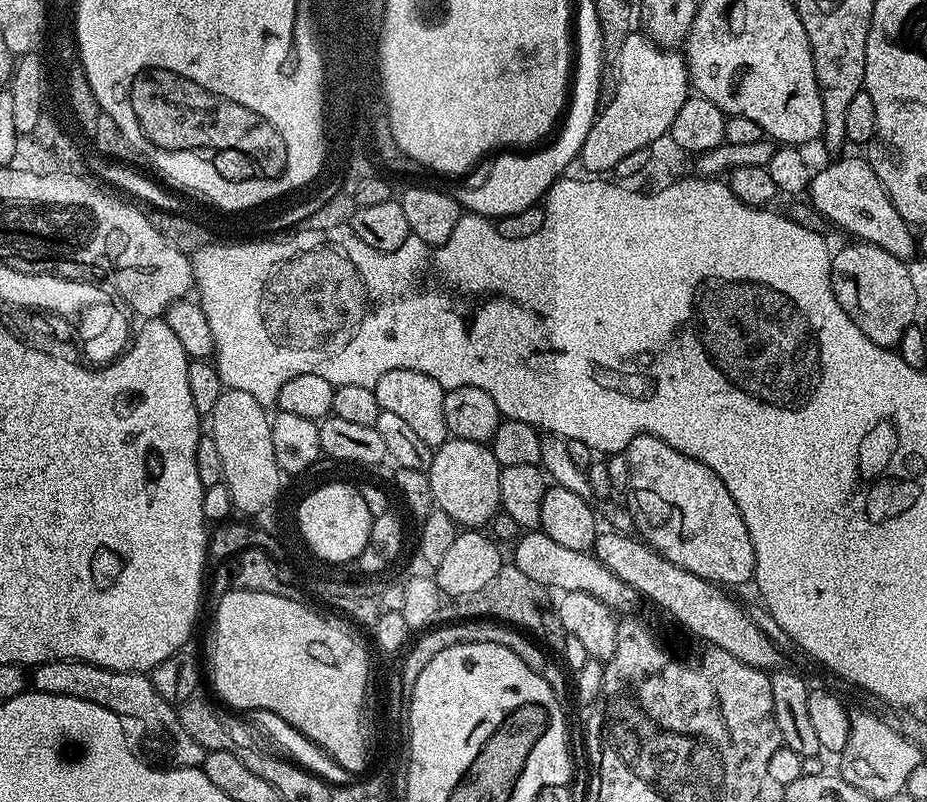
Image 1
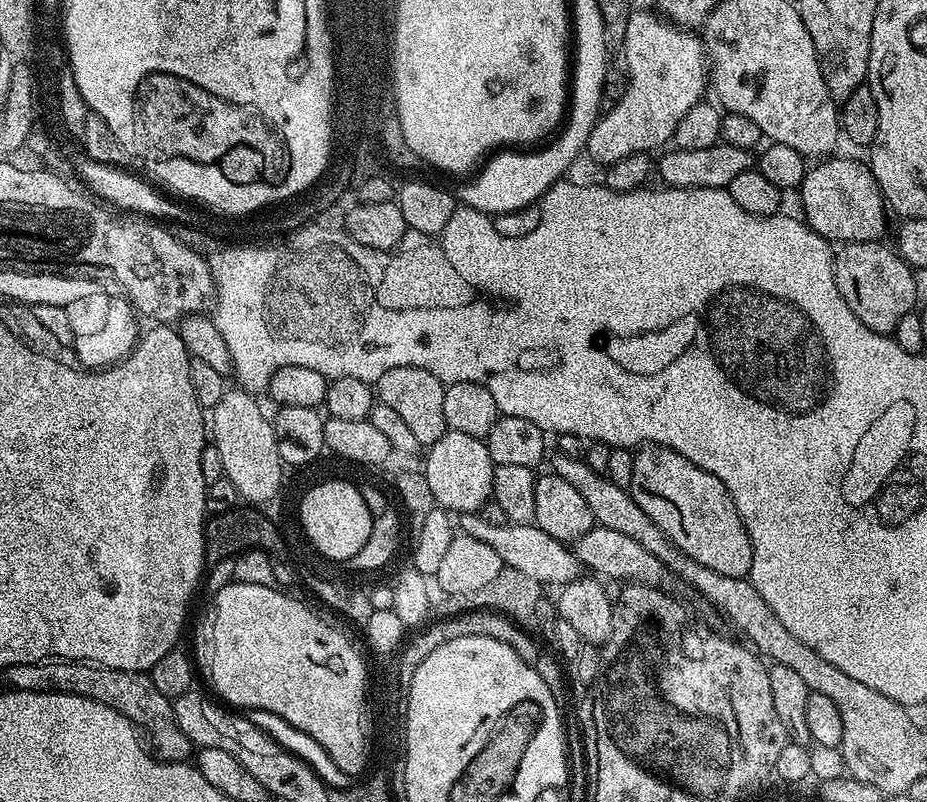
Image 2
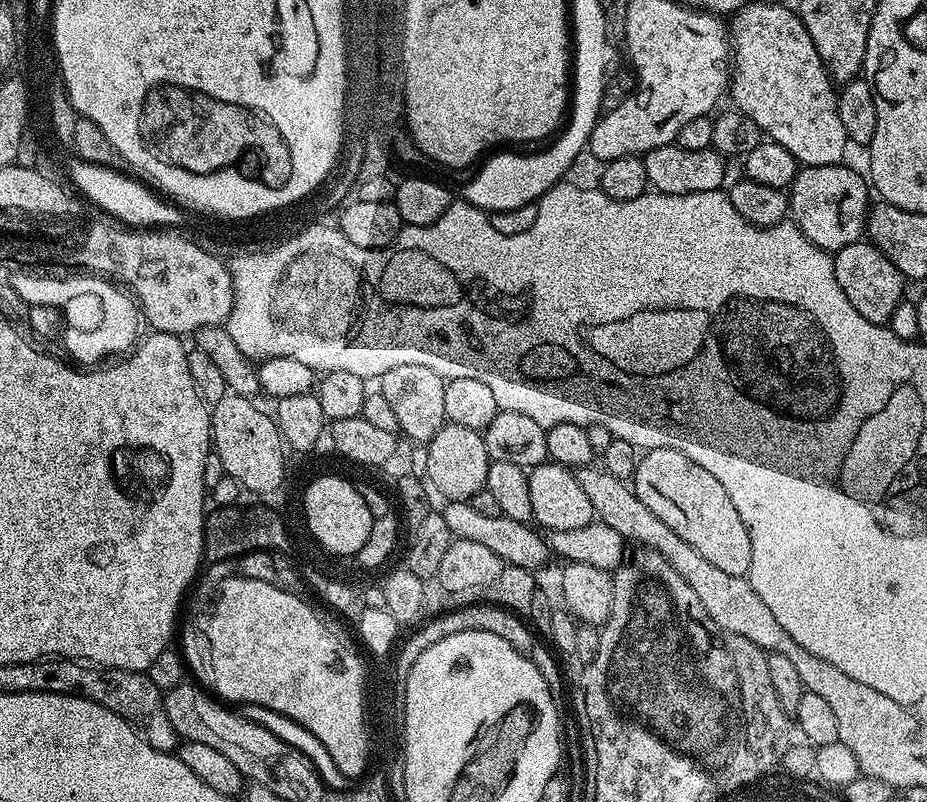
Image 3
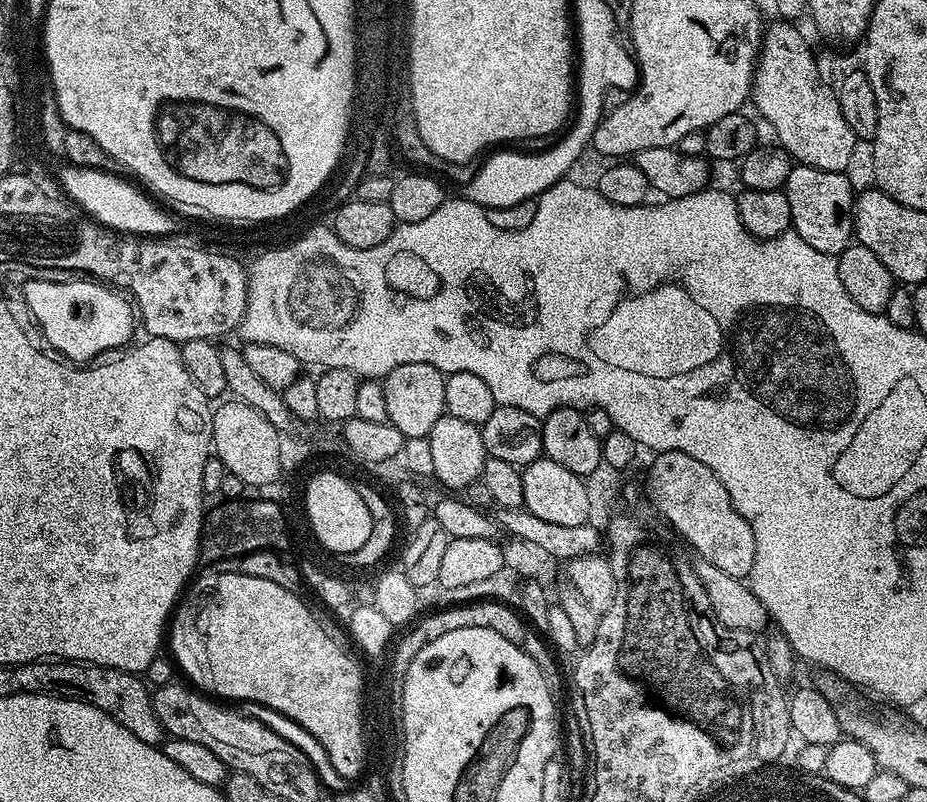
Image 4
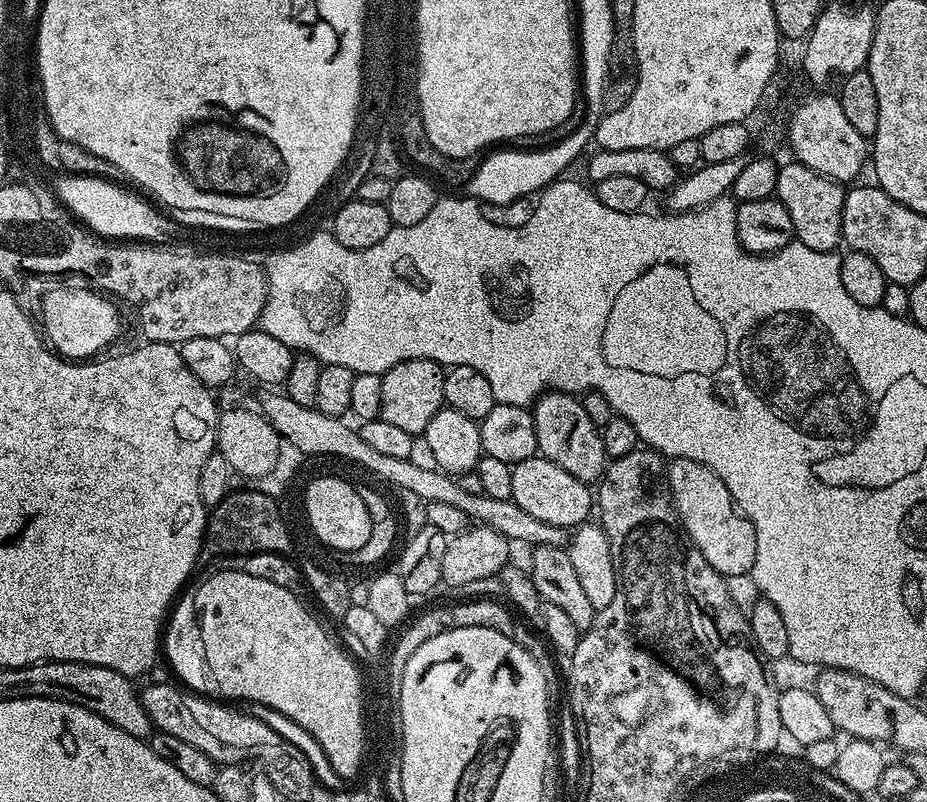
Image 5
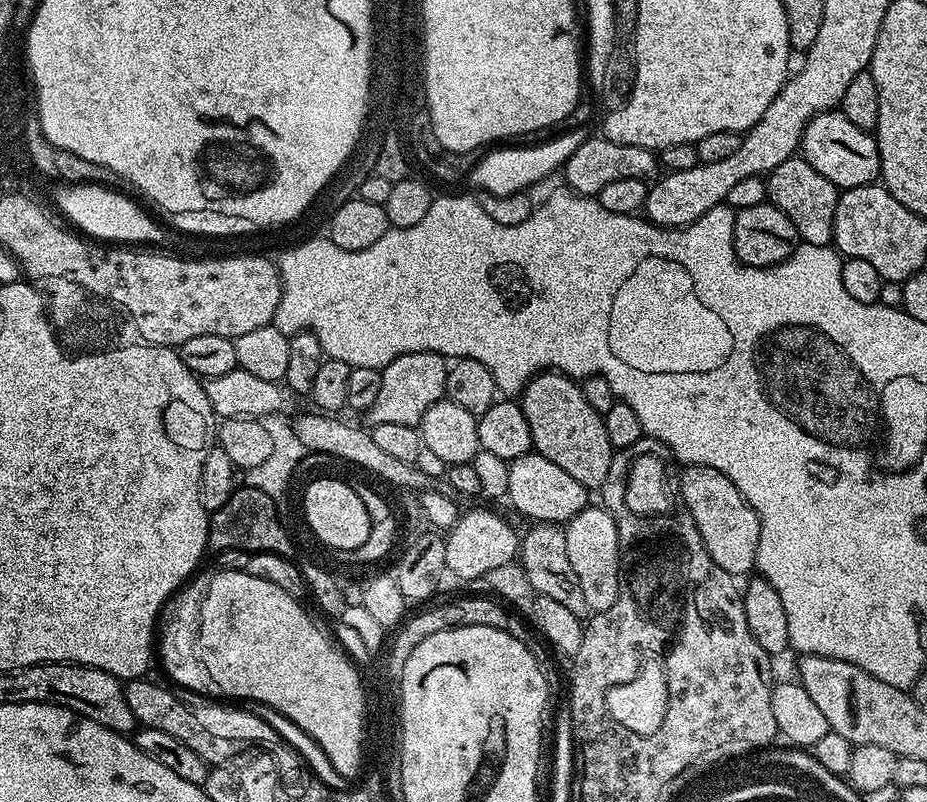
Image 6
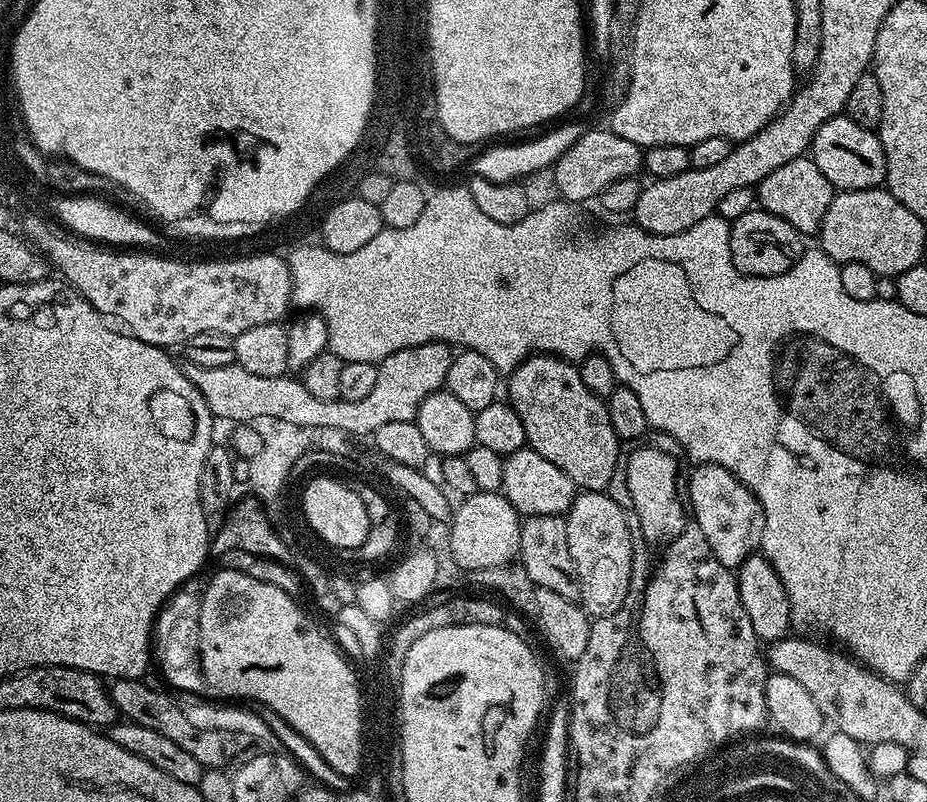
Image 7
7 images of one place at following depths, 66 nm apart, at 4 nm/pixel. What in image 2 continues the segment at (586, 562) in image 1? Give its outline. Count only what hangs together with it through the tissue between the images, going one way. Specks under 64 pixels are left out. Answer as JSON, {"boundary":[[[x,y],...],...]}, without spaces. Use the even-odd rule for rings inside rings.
{"boundary":[[[465,512],[459,517],[458,528],[463,535],[478,538],[478,542],[486,542],[486,546],[491,546],[498,558],[502,558],[504,567],[527,574],[541,586],[563,586],[580,579],[582,575],[582,565],[578,562],[575,551],[558,538],[550,538],[546,530],[537,528],[535,524],[508,523],[506,526],[490,526],[490,522],[486,522],[486,518],[479,514]]]}

